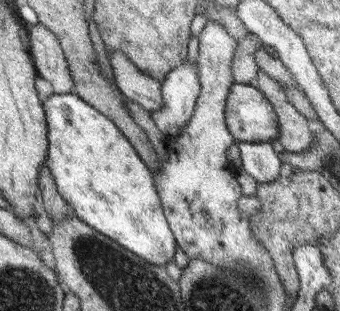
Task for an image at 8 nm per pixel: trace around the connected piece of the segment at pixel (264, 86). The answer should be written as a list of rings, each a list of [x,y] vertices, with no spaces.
[[[259,70],[253,84],[260,88],[272,102],[276,110],[276,123],[279,123],[279,141],[287,152],[303,152],[309,148],[311,133],[304,114],[288,98],[282,84],[266,72]]]

